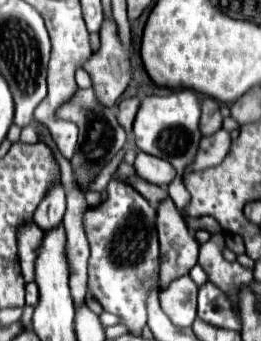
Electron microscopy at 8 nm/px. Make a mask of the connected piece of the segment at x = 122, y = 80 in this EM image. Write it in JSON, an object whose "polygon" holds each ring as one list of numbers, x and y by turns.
{"polygon":[[114,21,102,23,100,49,82,67,90,75,102,105,114,107,130,81,130,61,120,45]]}

